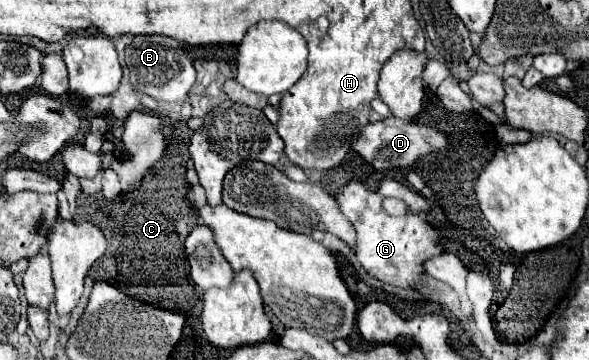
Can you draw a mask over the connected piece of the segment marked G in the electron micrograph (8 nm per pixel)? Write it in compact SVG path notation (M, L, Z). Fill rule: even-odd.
M383 178L381 188L375 192L367 190L361 182L351 180L337 196L337 202L339 202L339 208L343 210L343 214L349 220L353 220L353 226L357 230L357 242L359 242L357 258L359 258L361 266L367 270L369 276L373 276L381 282L389 282L391 286L397 286L397 288L415 286L417 282L421 282L421 274L425 270L423 268L425 260L439 256L443 252L439 234L432 225L423 222L419 216L419 212L427 212L425 198L415 194L413 190L405 188L403 184L399 184L393 178ZM389 196L401 198L403 202L407 202L411 212L405 216L397 216L397 218L385 214L383 200Z

